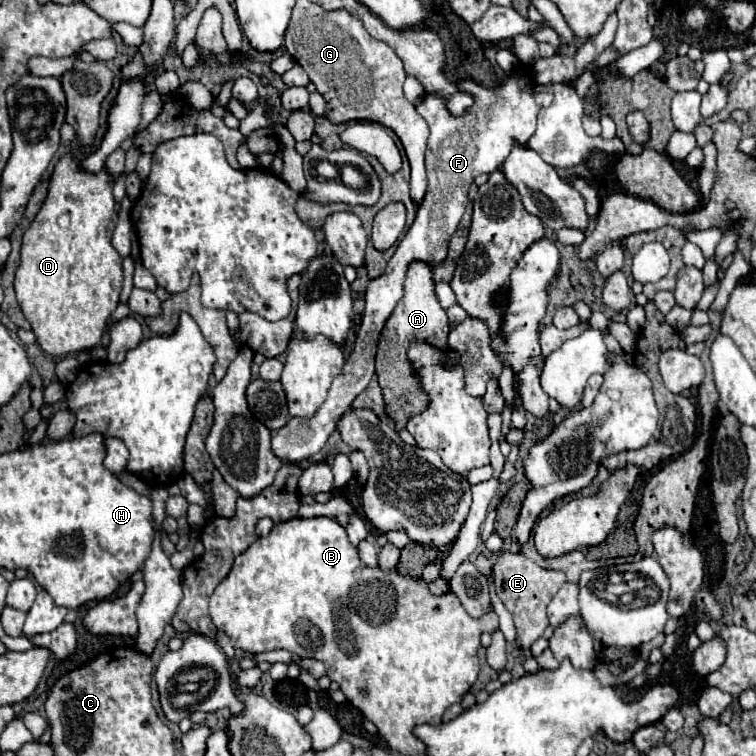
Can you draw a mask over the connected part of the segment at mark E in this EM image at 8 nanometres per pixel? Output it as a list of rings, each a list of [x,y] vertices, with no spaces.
[[[499,553],[495,561],[495,591],[515,619],[519,647],[529,649],[543,635],[543,631],[549,625],[547,605],[563,583],[565,583],[565,575],[561,571],[541,569],[521,553]]]

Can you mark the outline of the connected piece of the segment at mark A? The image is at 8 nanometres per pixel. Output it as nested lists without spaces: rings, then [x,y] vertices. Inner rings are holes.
[[[415,263],[411,265],[405,281],[405,295],[397,303],[393,315],[385,323],[381,337],[379,337],[379,347],[377,347],[377,377],[379,385],[383,389],[383,399],[385,399],[385,413],[389,413],[389,419],[395,423],[395,427],[401,431],[405,429],[407,421],[419,413],[423,413],[429,405],[429,397],[423,391],[423,385],[413,371],[413,365],[407,357],[407,349],[411,347],[413,341],[425,341],[441,351],[447,349],[447,335],[449,335],[449,323],[447,323],[447,313],[441,309],[435,291],[433,291],[433,271],[425,263]]]

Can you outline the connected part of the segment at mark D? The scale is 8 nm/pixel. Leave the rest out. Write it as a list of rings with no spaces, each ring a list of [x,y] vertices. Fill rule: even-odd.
[[[65,155],[51,175],[51,187],[47,199],[33,219],[31,227],[23,235],[21,265],[15,275],[15,291],[19,307],[37,337],[41,349],[49,355],[69,355],[87,351],[99,345],[107,317],[119,305],[119,293],[123,283],[121,255],[111,245],[111,235],[117,225],[115,201],[111,193],[111,177],[103,169],[101,173],[87,173],[79,167],[81,157]]]

